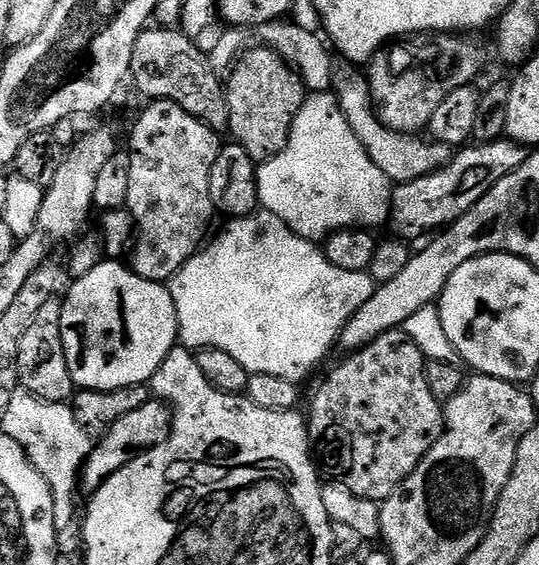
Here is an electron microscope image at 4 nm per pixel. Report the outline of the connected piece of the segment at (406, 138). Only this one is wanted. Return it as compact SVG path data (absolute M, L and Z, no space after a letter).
M342 65L333 72L333 90L336 92L339 107L347 118L348 125L355 131L356 137L367 150L368 157L376 163L377 168L385 173L391 184L397 185L416 181L428 173L438 171L452 158L452 149L443 143L436 143L426 137L419 137L414 133L389 131L374 112L370 102L370 86L366 83L365 74L358 75L353 66Z

